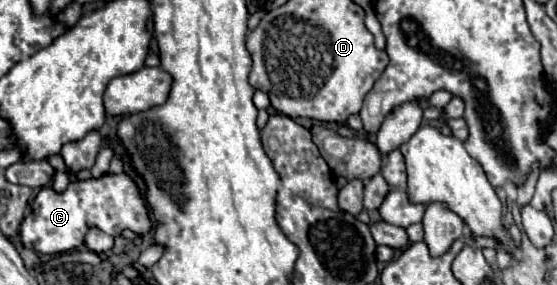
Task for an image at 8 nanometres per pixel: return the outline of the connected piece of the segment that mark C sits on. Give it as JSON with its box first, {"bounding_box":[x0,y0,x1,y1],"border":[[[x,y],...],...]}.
{"bounding_box":[21,174,153,254],"border":[[[105,174],[101,178],[75,180],[65,192],[55,192],[51,186],[39,190],[31,202],[31,212],[21,226],[21,240],[27,248],[41,254],[61,254],[79,248],[85,242],[89,228],[99,228],[111,236],[119,236],[123,230],[133,230],[143,236],[153,230],[147,200],[141,196],[139,186],[129,174]]]}

